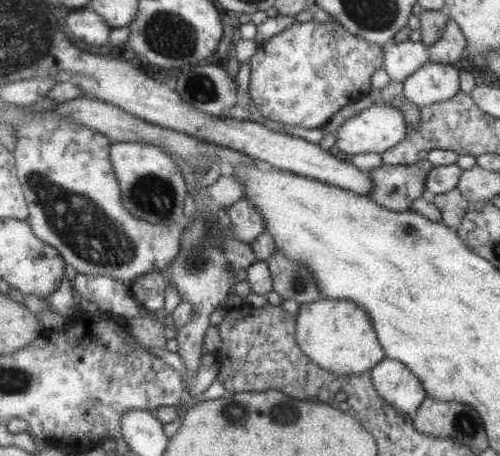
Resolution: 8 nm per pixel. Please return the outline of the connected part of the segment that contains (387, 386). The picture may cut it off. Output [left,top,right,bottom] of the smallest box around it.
[369,359,427,416]

